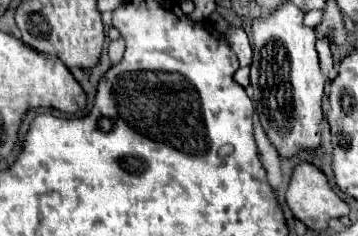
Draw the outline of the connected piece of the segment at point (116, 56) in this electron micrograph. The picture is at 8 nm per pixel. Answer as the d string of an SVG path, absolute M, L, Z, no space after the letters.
M121 36L117 40L111 40L111 44L109 44L111 62L119 62L123 58L123 50L125 50L125 40Z

